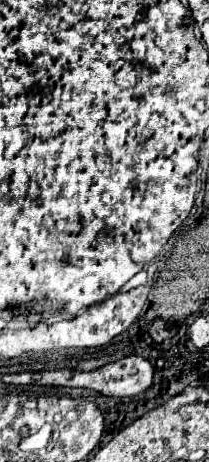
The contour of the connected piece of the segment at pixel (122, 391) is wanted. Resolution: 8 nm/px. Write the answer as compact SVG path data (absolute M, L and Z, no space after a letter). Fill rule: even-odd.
M127 356L117 362L105 364L93 372L79 372L79 370L49 370L43 372L39 386L67 386L67 388L89 388L95 390L103 396L113 396L113 398L133 398L141 392L145 392L153 384L153 366L141 358L141 356Z

